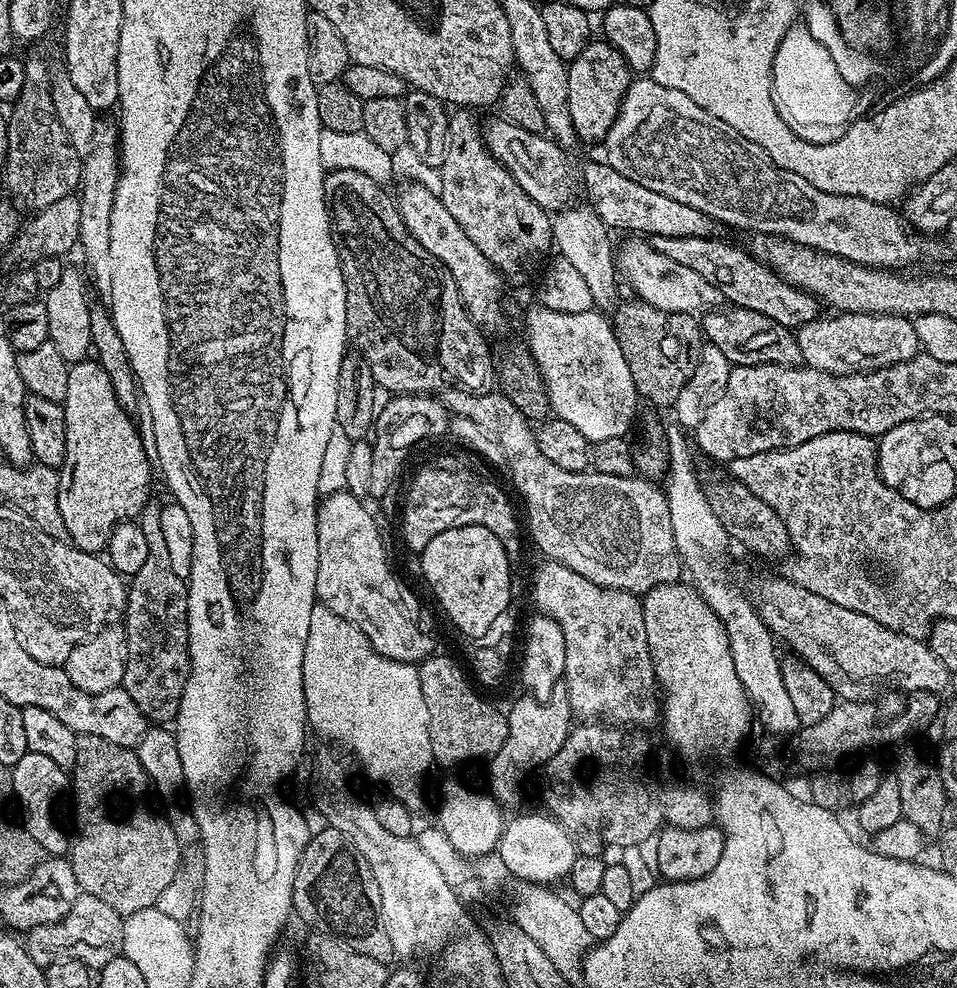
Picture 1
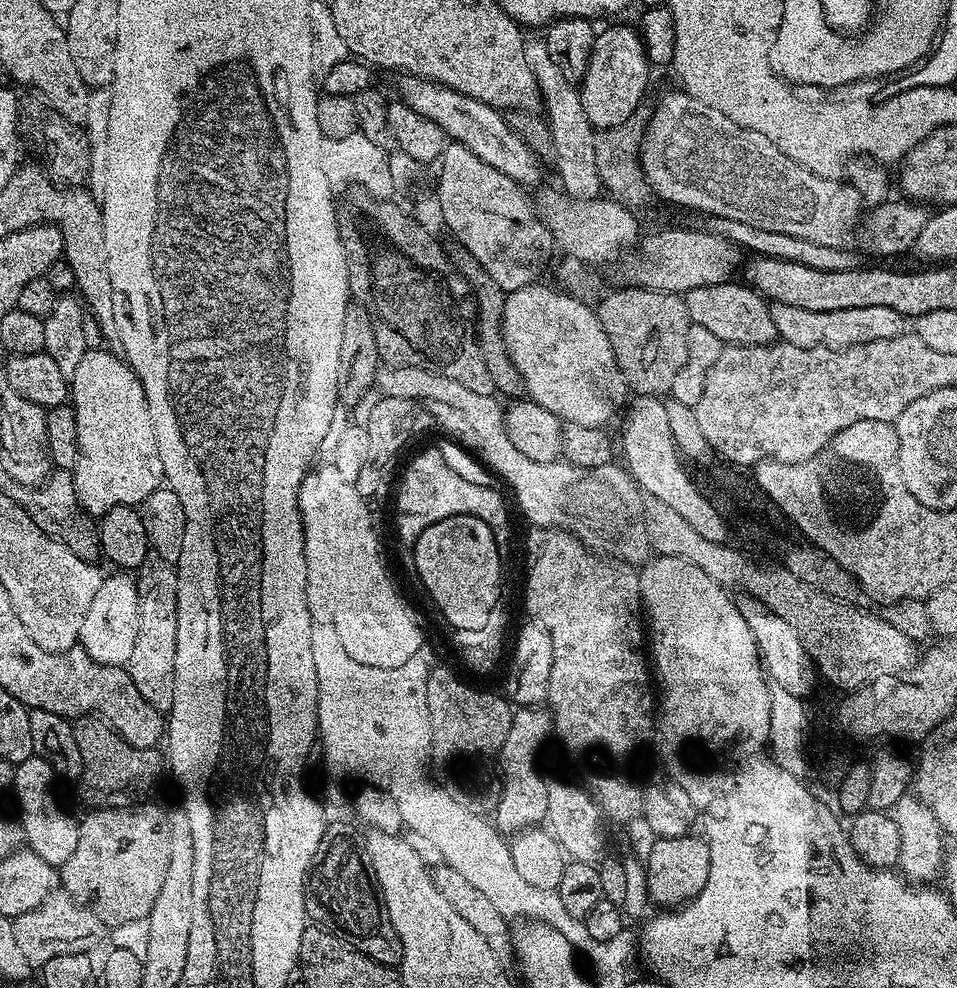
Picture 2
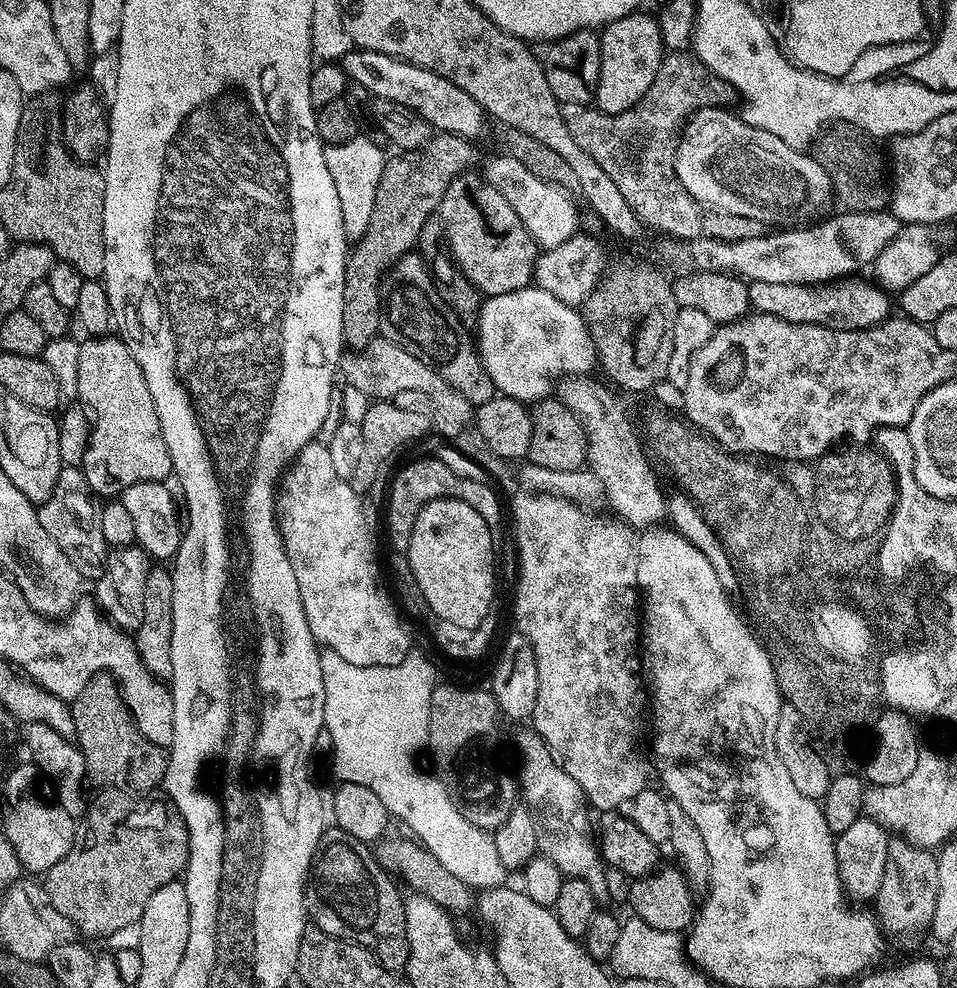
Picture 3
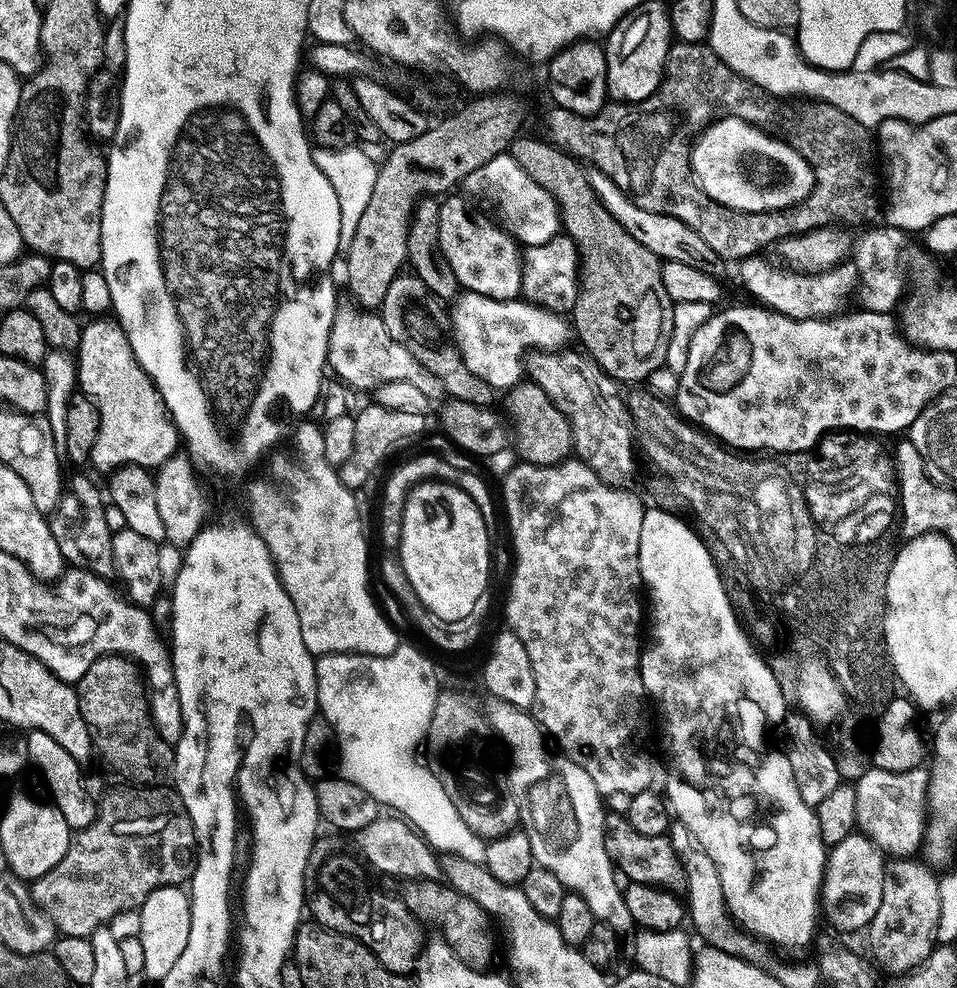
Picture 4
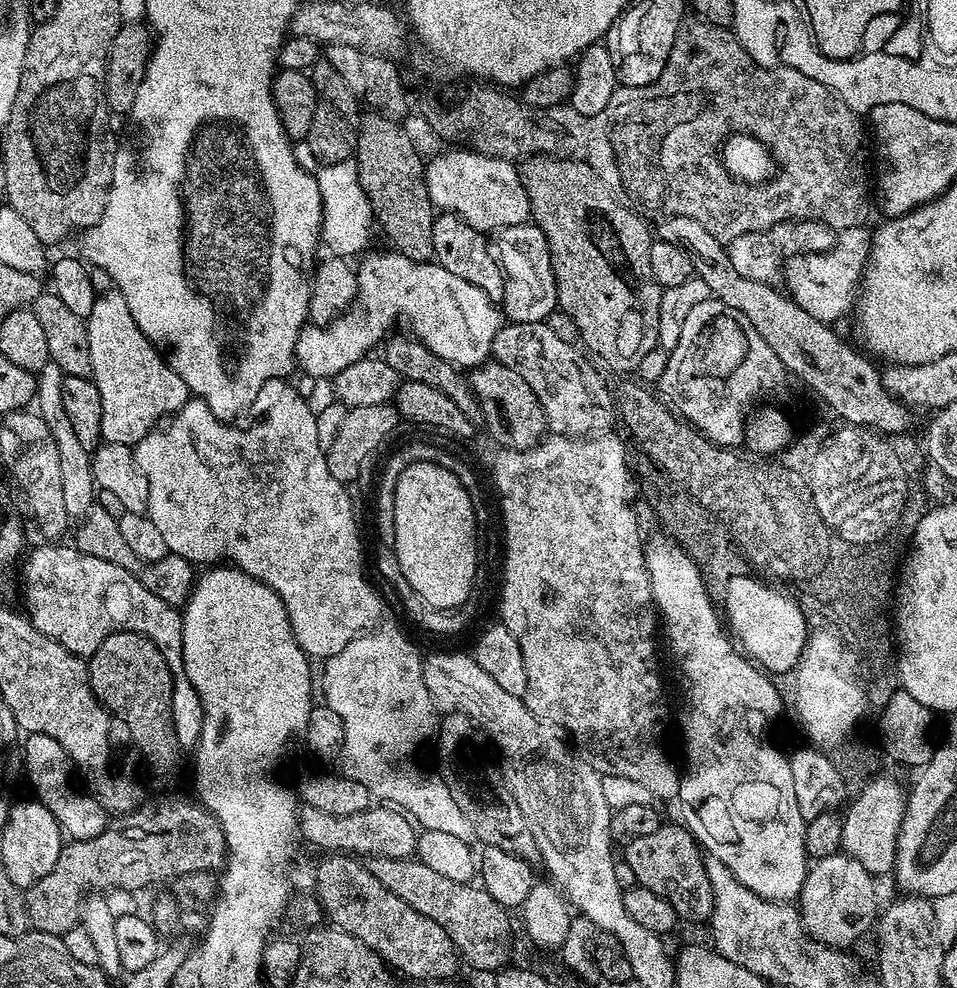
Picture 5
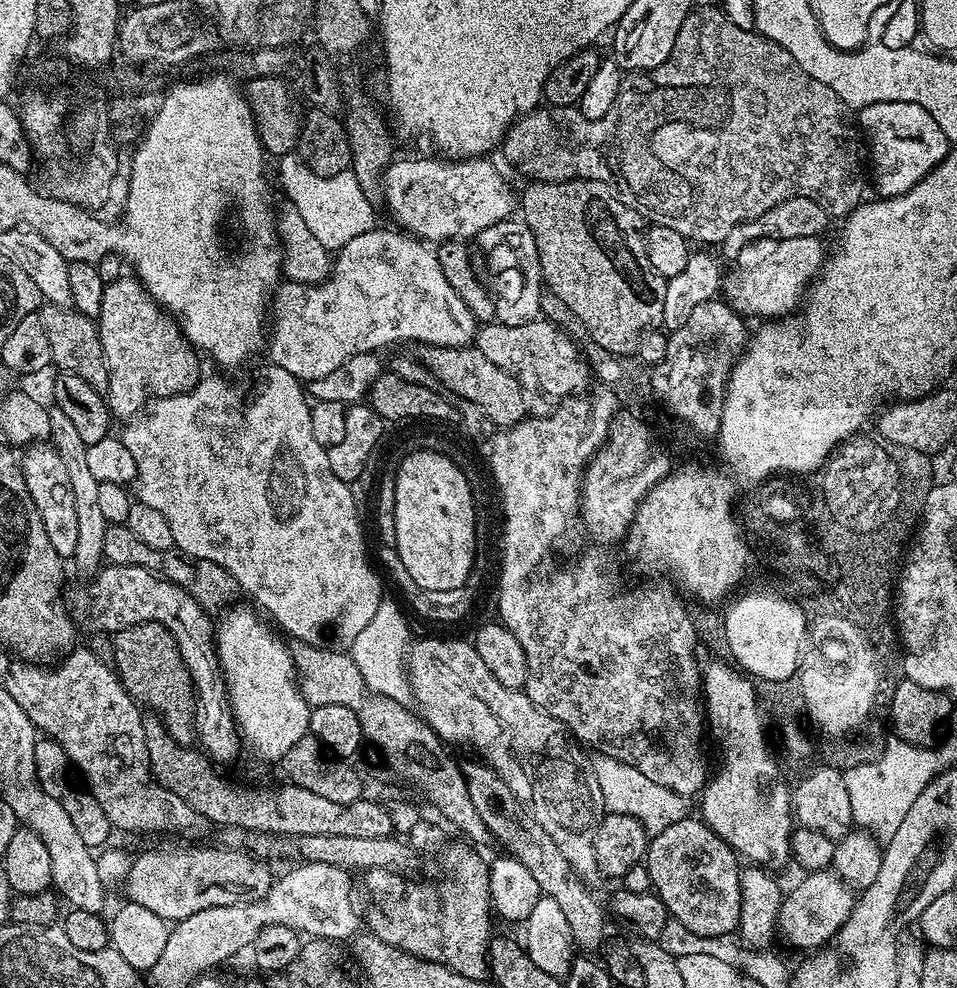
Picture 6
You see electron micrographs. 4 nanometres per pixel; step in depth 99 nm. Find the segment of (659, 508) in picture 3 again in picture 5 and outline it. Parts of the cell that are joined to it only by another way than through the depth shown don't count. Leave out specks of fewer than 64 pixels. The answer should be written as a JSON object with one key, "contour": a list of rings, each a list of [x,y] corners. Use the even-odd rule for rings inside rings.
{"contour":[[[505,323],[494,338],[492,356],[495,363],[510,366],[510,370],[514,370],[521,378],[526,378],[526,382],[530,382],[530,390],[534,390],[534,394],[540,400],[544,417],[548,419],[548,428],[555,435],[588,438],[593,434],[607,433],[611,429],[608,427],[612,424],[612,416],[614,420],[613,389],[611,387],[608,389],[607,382],[600,377],[601,369],[579,347],[576,349],[570,341],[563,340],[554,329],[548,327],[547,323]]]}

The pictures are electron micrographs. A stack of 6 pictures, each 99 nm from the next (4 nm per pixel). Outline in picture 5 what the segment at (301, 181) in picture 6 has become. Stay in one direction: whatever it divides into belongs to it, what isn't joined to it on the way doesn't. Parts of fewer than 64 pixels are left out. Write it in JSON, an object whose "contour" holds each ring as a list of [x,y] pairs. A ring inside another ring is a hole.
{"contour":[[[296,142],[293,143],[292,153],[294,154],[294,158],[298,162],[298,166],[302,166],[306,169],[306,171],[312,175],[312,177],[316,180],[318,184],[318,190],[320,191],[320,197],[322,198],[322,222],[320,223],[320,238],[323,244],[323,247],[328,247],[327,250],[333,256],[339,256],[341,258],[353,258],[352,256],[359,257],[361,253],[365,251],[364,246],[368,242],[368,235],[371,234],[372,228],[374,232],[374,217],[372,214],[372,207],[370,206],[370,202],[366,198],[366,194],[362,190],[362,186],[358,182],[358,170],[356,169],[355,163],[352,160],[343,160],[342,162],[338,162],[337,164],[321,164],[318,158],[314,158],[314,154],[310,150],[310,146],[306,142]]]}

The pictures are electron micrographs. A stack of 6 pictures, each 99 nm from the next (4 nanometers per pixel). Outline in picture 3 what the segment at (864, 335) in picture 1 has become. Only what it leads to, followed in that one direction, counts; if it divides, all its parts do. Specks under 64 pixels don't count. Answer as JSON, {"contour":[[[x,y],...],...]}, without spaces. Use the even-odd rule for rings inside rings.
{"contour":[[[751,281],[748,284],[748,302],[757,313],[782,318],[791,324],[813,324],[837,330],[872,328],[889,319],[890,311],[888,312],[889,297],[882,294],[879,287],[869,284],[852,285],[852,282],[844,282],[839,286],[809,286]]]}

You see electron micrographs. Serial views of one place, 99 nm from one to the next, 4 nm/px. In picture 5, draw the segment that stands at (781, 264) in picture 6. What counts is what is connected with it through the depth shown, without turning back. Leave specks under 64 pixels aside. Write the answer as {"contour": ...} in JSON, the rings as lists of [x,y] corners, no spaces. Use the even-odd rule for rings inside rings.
{"contour":[[[867,227],[839,229],[835,246],[827,252],[806,252],[787,261],[787,291],[791,300],[813,318],[829,326],[835,325],[835,320],[853,311],[871,253],[872,232]]]}

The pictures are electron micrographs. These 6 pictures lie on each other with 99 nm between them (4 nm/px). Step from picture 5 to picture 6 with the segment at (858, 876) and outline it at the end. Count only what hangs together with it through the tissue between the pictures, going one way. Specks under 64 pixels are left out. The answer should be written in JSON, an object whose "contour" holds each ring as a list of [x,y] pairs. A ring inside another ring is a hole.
{"contour":[[[831,870],[810,872],[792,889],[787,889],[780,902],[780,913],[776,919],[779,939],[792,948],[819,950],[838,934],[838,930],[850,918],[854,903],[853,889]]]}

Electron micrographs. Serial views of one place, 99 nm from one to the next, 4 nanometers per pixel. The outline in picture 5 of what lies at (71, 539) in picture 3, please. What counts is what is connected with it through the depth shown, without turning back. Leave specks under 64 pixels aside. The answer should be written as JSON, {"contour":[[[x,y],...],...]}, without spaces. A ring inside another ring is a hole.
{"contour":[[[93,506],[77,524],[80,525],[76,528],[74,547],[82,554],[94,554],[94,558],[103,558],[105,562],[114,562],[114,566],[122,566],[122,570],[139,578],[142,586],[146,586],[146,590],[158,594],[162,602],[173,606],[183,606],[188,603],[188,596],[198,575],[192,561],[169,554],[158,562],[147,564],[145,560],[138,558],[138,554],[134,554],[134,550],[130,550],[130,546],[126,546],[118,530],[118,519],[106,514],[105,510],[97,506]]]}

